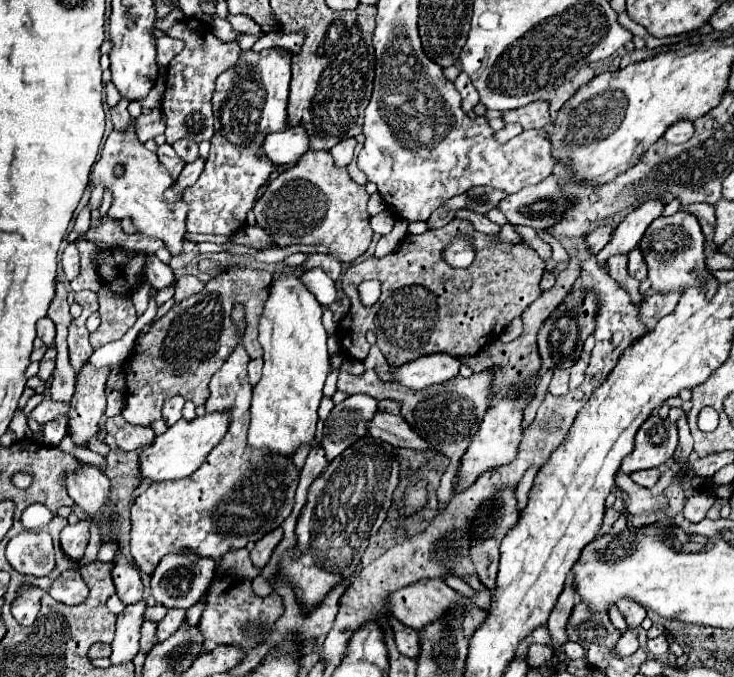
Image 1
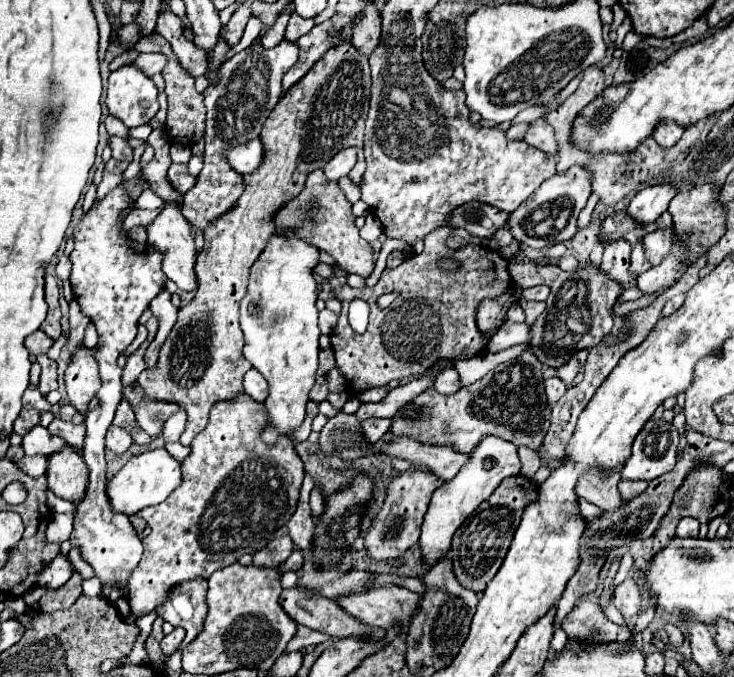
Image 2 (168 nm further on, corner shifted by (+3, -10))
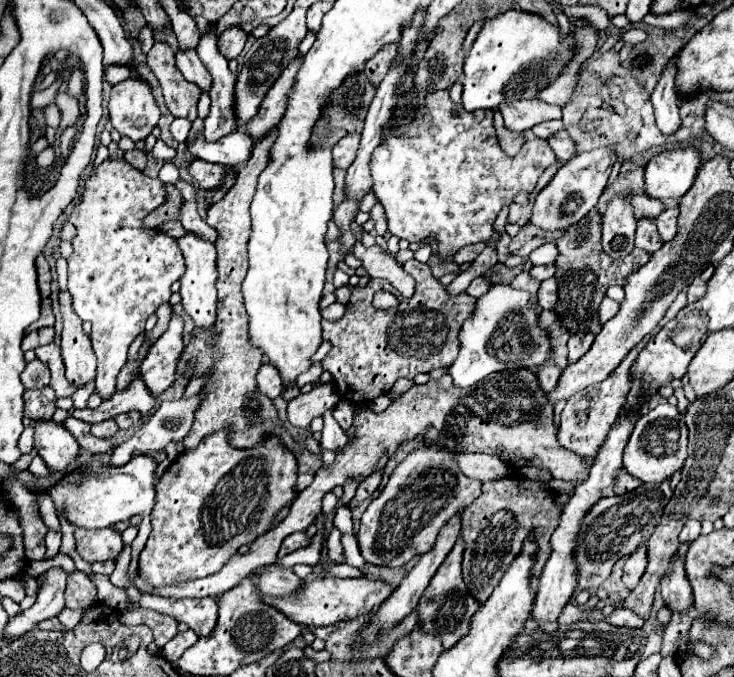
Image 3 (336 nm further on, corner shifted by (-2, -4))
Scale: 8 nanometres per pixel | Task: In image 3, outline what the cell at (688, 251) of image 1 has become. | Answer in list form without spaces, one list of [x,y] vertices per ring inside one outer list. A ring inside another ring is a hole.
[[[669,208],[665,212],[659,214],[659,218],[655,220],[655,226],[659,230],[659,236],[663,242],[669,242],[675,236],[675,228],[677,228],[677,208]]]

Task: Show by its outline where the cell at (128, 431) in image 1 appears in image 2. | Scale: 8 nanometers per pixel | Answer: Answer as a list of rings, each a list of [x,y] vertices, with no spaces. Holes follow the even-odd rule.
[[[118,426],[108,428],[108,432],[106,432],[106,448],[108,450],[122,454],[130,448],[130,444],[132,444],[132,438],[124,428],[118,428]]]

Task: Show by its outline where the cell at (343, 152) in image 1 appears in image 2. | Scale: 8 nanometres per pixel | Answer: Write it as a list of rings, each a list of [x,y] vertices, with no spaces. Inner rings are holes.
[[[344,148],[324,166],[324,174],[330,180],[340,180],[342,176],[348,176],[354,164],[356,164],[356,148]]]

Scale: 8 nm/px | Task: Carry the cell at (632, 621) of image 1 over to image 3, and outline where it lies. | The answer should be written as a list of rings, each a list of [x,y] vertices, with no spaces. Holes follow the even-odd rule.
[[[641,544],[629,556],[629,560],[625,562],[625,568],[623,568],[623,584],[625,584],[625,588],[631,590],[631,588],[635,588],[639,584],[639,578],[643,576],[645,566],[647,566],[647,548],[645,548],[645,544]]]

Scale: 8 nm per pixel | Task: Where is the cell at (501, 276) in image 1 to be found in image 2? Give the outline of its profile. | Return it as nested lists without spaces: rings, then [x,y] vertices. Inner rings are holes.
[[[448,226],[442,230],[434,230],[434,234],[428,234],[424,238],[422,254],[412,256],[410,260],[402,262],[398,268],[386,268],[382,272],[378,284],[372,288],[350,288],[344,284],[342,288],[334,290],[336,298],[342,304],[342,312],[340,312],[338,326],[330,332],[330,344],[334,350],[334,358],[336,358],[336,368],[350,384],[352,394],[362,394],[368,388],[386,386],[388,382],[402,380],[410,374],[422,374],[424,370],[428,370],[442,358],[472,358],[484,350],[486,342],[482,342],[482,334],[478,334],[478,328],[474,326],[474,308],[478,308],[478,302],[482,298],[494,298],[494,294],[502,294],[502,290],[506,290],[506,286],[510,286],[508,262],[498,252],[494,252],[486,246],[464,246],[464,248],[452,252],[446,248],[446,240],[450,238],[450,234],[452,234],[452,228],[448,228]],[[442,258],[454,260],[458,264],[458,268],[456,270],[440,268]],[[386,292],[394,292],[398,298],[392,302],[390,308],[380,310],[376,306],[376,298]],[[356,298],[366,300],[370,306],[370,322],[368,322],[368,330],[364,334],[356,334],[350,328],[348,318],[346,318],[348,304]]]

